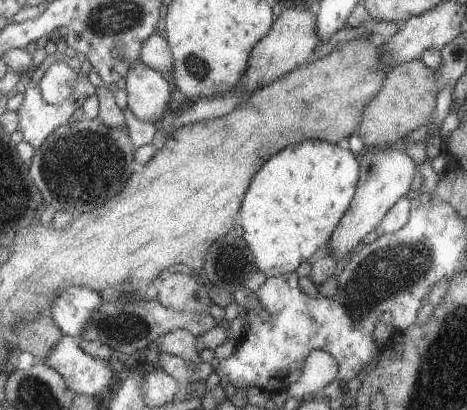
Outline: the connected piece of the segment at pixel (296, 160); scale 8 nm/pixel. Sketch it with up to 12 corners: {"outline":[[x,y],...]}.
{"outline":[[352,151],[271,156],[235,219],[267,278],[328,243],[353,199]]}

